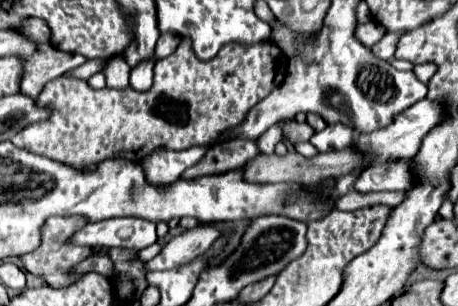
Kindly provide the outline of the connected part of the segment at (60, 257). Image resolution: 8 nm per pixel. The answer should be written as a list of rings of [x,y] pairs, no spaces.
[[[50,217],[48,223],[44,223],[44,233],[42,233],[42,243],[38,249],[34,249],[32,253],[20,257],[22,265],[28,273],[38,275],[46,281],[48,287],[68,287],[72,283],[76,283],[82,275],[74,273],[76,265],[82,263],[88,255],[92,255],[92,247],[80,247],[80,245],[72,245],[70,237],[80,231],[88,221],[84,221],[84,217]]]

